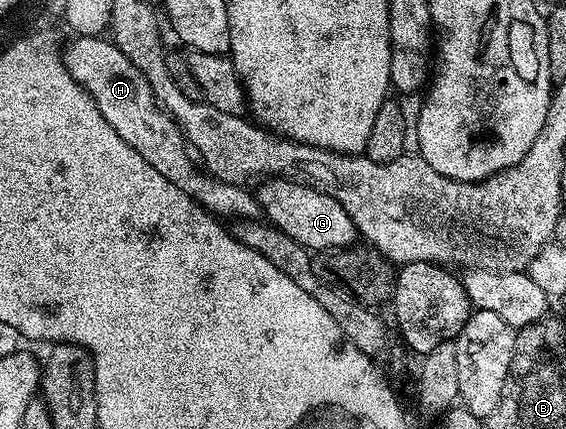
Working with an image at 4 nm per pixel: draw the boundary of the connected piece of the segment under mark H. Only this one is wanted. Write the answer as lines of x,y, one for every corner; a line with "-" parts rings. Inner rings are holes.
103,35
76,36
74,40
67,53
65,49
67,70
75,82
95,100
101,115
109,127
121,135
121,139
125,139
155,171
160,172
175,187
181,188
181,191
214,216
225,215
236,220
254,220
260,216
258,196
252,190
249,192
234,182
218,181
205,173
195,174
187,157
189,151
184,134
178,124
155,100
151,85
116,47
114,41

